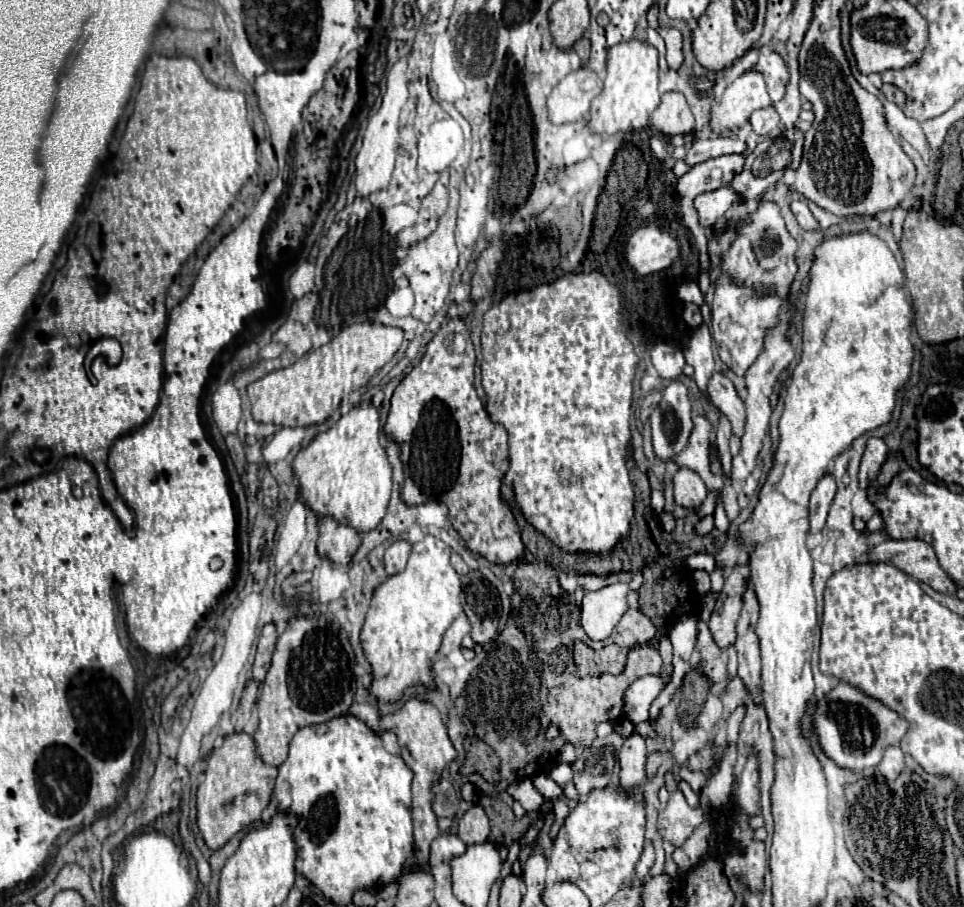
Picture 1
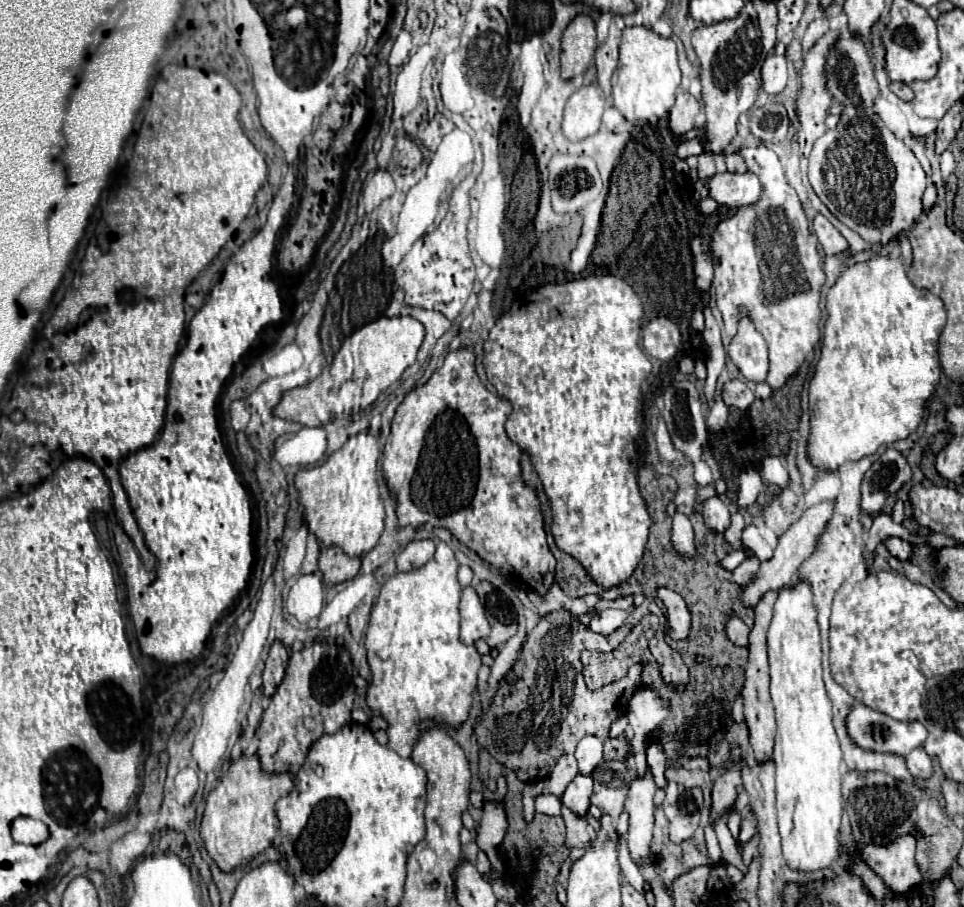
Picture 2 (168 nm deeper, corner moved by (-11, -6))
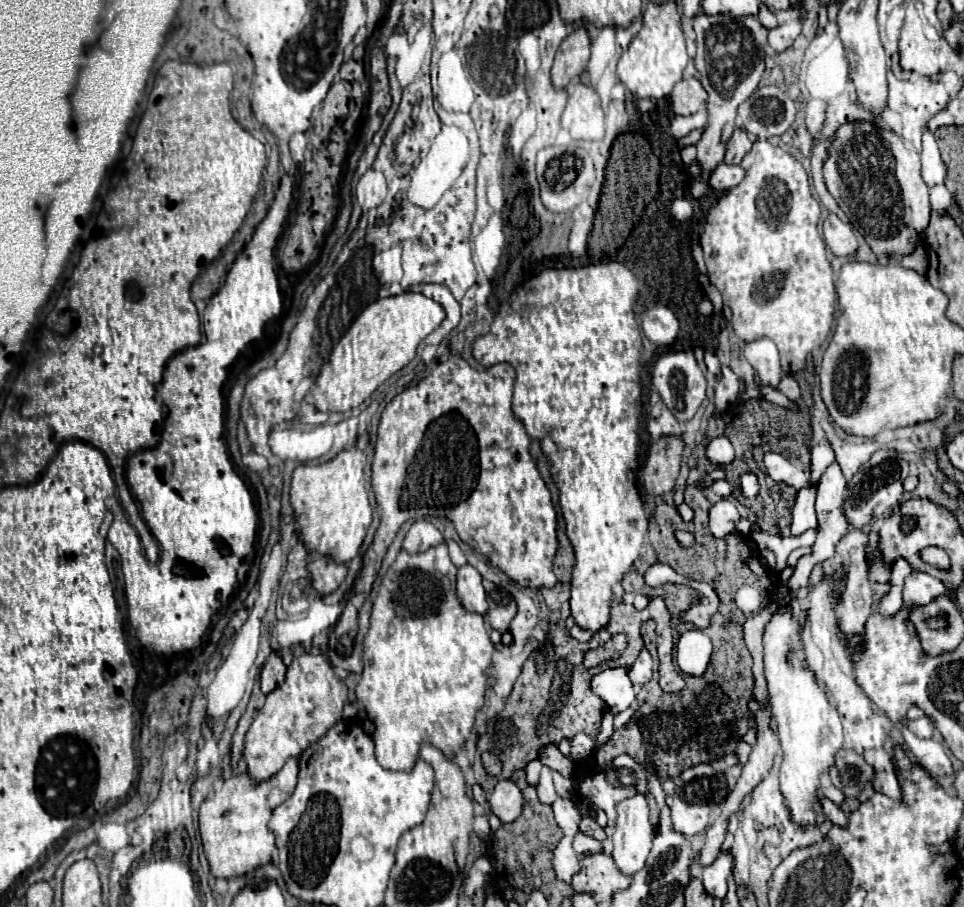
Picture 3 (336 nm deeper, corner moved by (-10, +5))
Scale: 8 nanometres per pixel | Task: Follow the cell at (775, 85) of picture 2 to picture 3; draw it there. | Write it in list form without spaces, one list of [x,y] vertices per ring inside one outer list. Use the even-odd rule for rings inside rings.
[[[794,18],[790,22],[786,22],[784,26],[778,26],[774,30],[770,30],[768,34],[768,44],[774,52],[784,52],[788,50],[788,46],[792,46],[792,42],[796,40],[796,36],[800,34],[800,28],[802,28],[802,22],[800,18]]]

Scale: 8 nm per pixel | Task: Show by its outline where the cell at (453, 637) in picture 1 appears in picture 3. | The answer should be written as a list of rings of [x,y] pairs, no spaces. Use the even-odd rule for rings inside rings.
[[[464,564],[458,568],[458,580],[456,580],[456,594],[460,604],[474,614],[484,616],[488,612],[488,602],[486,602],[486,592],[482,586],[482,576],[476,568],[470,564]]]

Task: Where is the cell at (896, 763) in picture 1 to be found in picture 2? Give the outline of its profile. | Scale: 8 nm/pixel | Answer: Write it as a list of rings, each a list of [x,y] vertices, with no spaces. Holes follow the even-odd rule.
[[[921,747],[907,755],[907,767],[917,779],[929,779],[933,775],[933,759]]]

